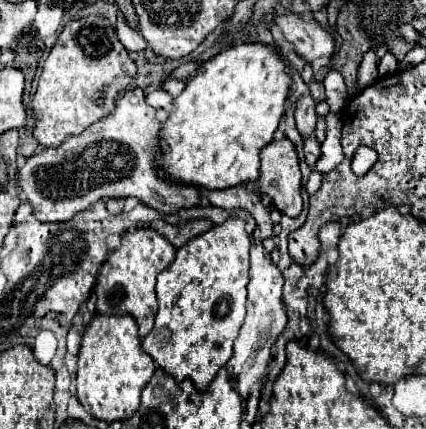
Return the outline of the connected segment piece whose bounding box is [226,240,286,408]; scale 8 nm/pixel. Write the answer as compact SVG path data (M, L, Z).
M252 240L250 250L250 282L248 282L248 300L246 300L246 320L240 328L240 334L234 342L234 354L226 364L230 378L234 380L236 392L244 400L244 408L248 400L256 394L258 384L268 374L268 364L272 360L272 348L276 338L286 328L286 312L282 304L282 272L270 262L270 254L266 254L260 240Z

